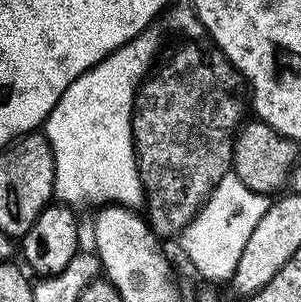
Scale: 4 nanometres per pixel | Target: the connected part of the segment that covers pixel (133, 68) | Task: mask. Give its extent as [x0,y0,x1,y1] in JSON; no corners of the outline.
[42,27,160,207]

